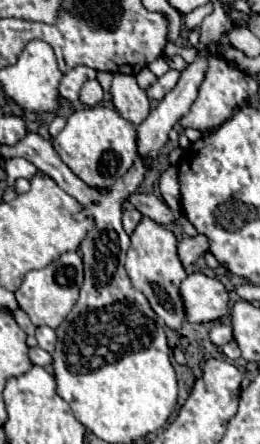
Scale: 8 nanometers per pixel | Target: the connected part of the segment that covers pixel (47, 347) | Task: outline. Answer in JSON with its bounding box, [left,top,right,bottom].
[36,327,56,353]

